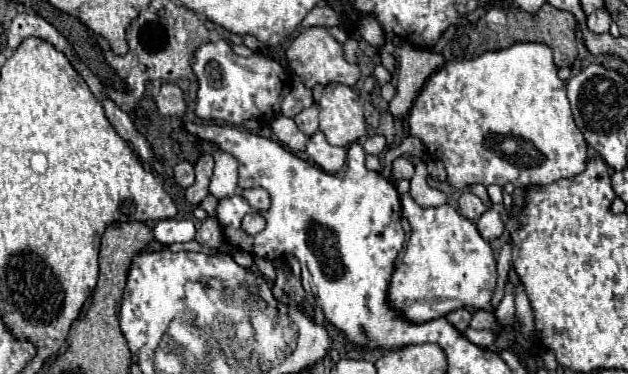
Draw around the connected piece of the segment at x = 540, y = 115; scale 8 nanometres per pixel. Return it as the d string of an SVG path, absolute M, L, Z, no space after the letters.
M515 42L509 48L503 48L503 50L497 50L497 52L485 52L477 58L471 58L471 60L445 62L437 72L433 72L427 78L425 86L421 88L419 96L415 98L415 102L411 106L411 114L409 114L407 120L409 120L409 132L413 136L417 136L425 144L425 148L429 148L431 156L435 156L437 160L441 160L445 164L447 182L455 188L467 188L469 184L483 184L483 186L499 184L503 188L507 182L513 182L517 188L527 188L529 184L551 184L551 182L557 182L561 178L571 178L571 176L585 170L587 142L573 122L569 100L567 100L567 94L565 94L565 84L557 78L557 66L553 64L553 54L551 54L551 48L547 44Z

